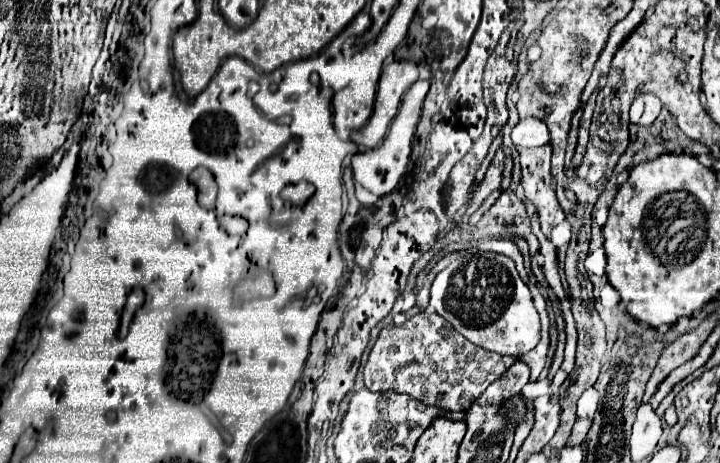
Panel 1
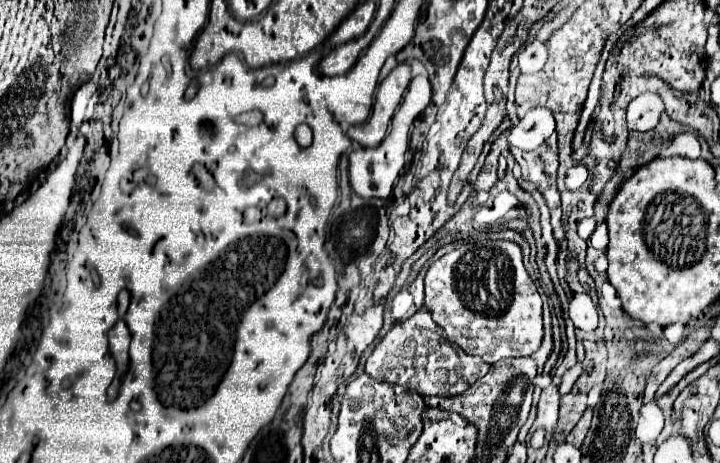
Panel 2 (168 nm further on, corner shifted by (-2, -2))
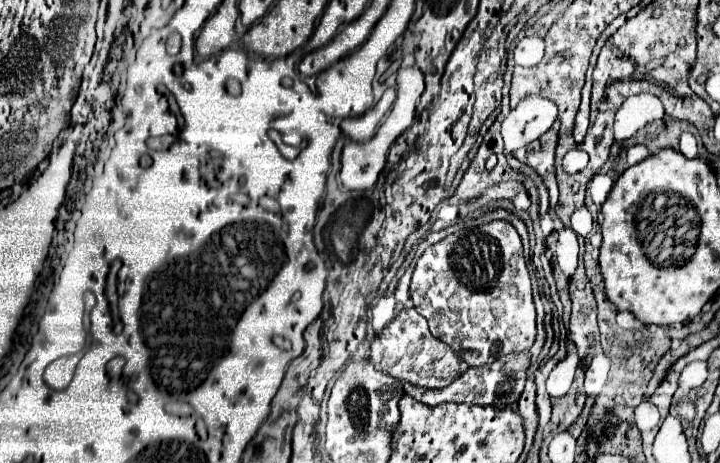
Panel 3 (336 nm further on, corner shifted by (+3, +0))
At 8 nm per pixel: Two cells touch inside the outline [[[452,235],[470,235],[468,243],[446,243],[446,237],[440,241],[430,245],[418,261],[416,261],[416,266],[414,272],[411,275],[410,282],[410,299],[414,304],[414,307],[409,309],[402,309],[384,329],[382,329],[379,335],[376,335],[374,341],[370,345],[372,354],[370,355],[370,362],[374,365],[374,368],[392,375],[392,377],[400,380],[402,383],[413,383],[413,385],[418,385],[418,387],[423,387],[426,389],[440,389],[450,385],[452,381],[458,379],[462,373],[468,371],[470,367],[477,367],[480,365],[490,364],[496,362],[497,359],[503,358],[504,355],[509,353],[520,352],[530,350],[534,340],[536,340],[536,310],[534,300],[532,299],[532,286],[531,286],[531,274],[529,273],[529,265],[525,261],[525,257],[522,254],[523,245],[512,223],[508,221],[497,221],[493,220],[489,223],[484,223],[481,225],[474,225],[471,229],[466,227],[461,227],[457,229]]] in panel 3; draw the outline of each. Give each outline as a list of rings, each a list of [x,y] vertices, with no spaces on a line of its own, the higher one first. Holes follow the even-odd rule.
[[[493,220],[489,223],[484,223],[484,225],[474,225],[471,229],[462,226],[460,229],[457,229],[455,233],[452,233],[452,235],[470,235],[470,239],[468,239],[468,243],[446,243],[446,237],[444,237],[433,245],[430,245],[424,253],[420,255],[418,261],[416,261],[416,269],[414,269],[414,272],[411,275],[409,290],[410,299],[412,299],[416,311],[426,319],[432,336],[436,337],[436,339],[440,339],[440,341],[443,341],[446,345],[449,345],[454,353],[456,353],[460,359],[465,361],[465,363],[468,363],[470,367],[477,367],[496,362],[497,359],[503,358],[504,355],[508,355],[509,353],[530,350],[530,347],[534,344],[534,340],[536,340],[537,315],[534,308],[534,300],[532,299],[533,295],[529,265],[526,263],[527,261],[525,261],[525,257],[522,254],[522,241],[514,225],[504,220]]]
[[[414,307],[402,309],[381,333],[376,335],[370,349],[372,354],[369,361],[375,369],[392,375],[402,383],[413,383],[426,389],[447,387],[470,368],[449,345],[432,336],[426,319]]]

